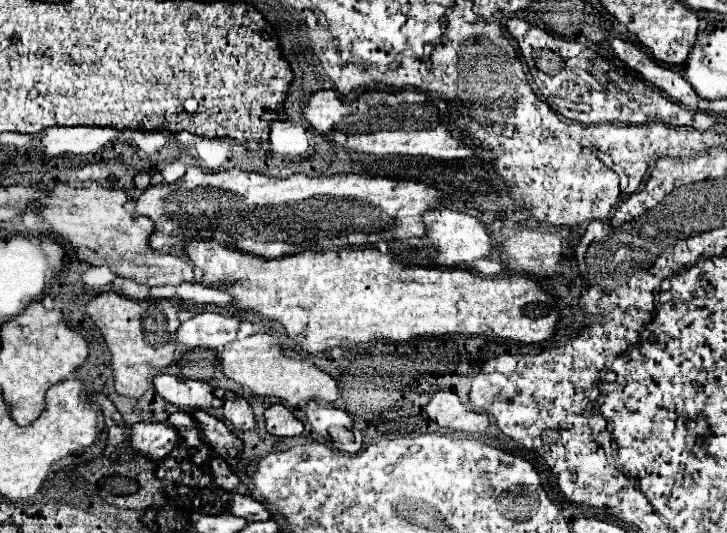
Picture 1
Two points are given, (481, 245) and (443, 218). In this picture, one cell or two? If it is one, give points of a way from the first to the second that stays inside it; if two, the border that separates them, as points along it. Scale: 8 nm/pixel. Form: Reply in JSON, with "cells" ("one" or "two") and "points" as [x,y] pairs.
{"cells":"one","points":[[458,235]]}

